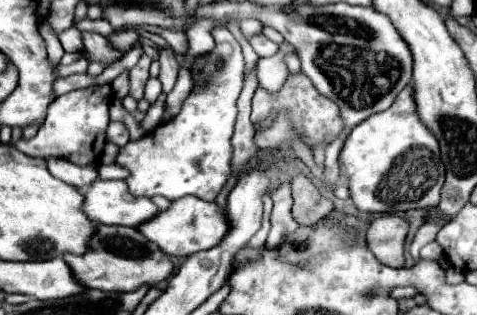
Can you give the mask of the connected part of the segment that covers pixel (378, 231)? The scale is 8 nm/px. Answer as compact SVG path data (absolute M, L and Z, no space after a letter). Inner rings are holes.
M388 213L374 219L368 227L368 249L376 255L382 265L402 267L404 253L402 245L406 241L408 223L398 215Z

